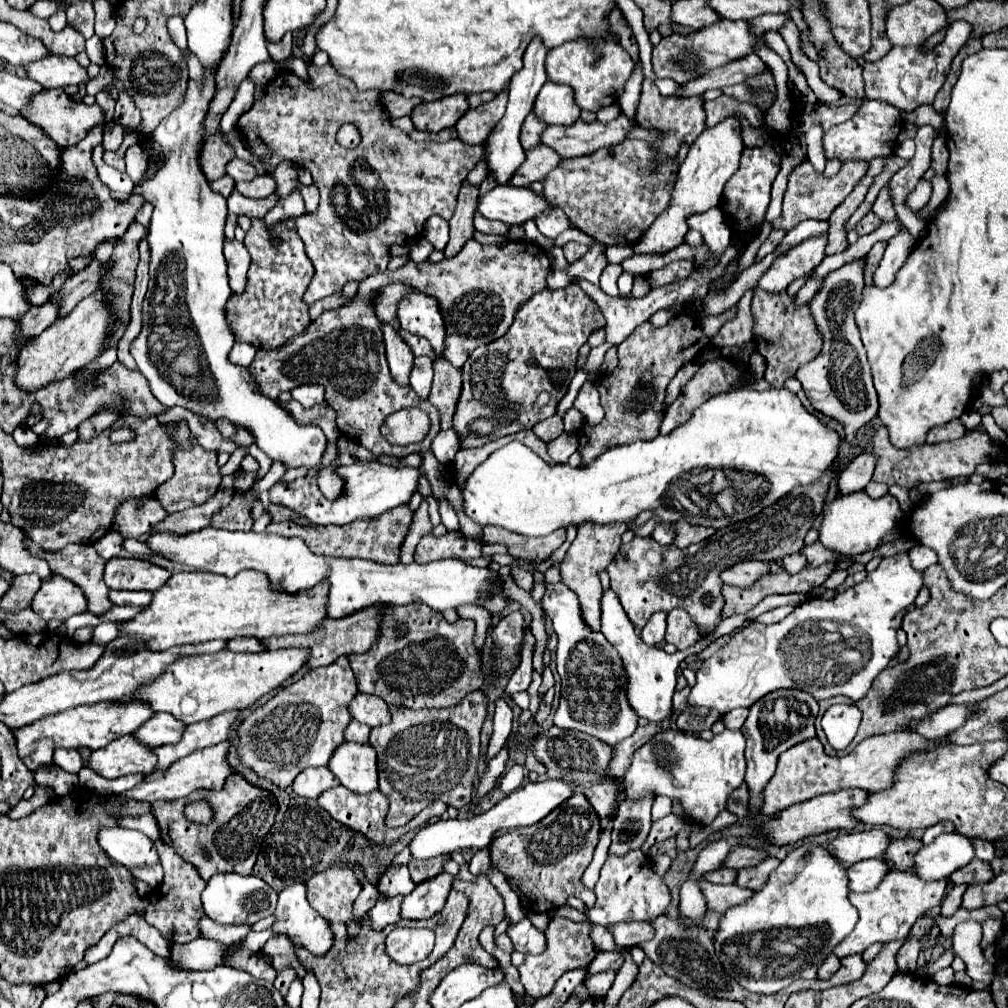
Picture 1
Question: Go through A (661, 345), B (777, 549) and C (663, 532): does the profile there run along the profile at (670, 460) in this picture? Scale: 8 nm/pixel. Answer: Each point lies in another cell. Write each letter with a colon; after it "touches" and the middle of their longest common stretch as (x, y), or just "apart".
A: touches (618, 446)
B: touches (805, 484)
C: touches (669, 520)

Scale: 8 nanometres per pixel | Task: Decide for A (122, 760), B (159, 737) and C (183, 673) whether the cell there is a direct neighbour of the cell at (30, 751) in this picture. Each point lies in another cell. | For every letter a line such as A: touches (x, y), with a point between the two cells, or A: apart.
A: touches (110, 742)
B: touches (143, 723)
C: touches (138, 701)

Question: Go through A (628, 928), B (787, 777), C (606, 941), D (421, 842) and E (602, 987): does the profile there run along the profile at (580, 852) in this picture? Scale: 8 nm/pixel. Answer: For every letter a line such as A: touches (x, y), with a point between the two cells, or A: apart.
A: apart
B: apart
C: apart
D: touches (540, 820)
E: apart

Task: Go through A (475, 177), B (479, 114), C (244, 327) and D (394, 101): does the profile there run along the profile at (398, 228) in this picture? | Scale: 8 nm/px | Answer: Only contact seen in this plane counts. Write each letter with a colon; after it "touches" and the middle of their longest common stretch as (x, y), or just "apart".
A: touches (474, 166)
B: touches (469, 143)
C: touches (308, 259)
D: touches (382, 107)

